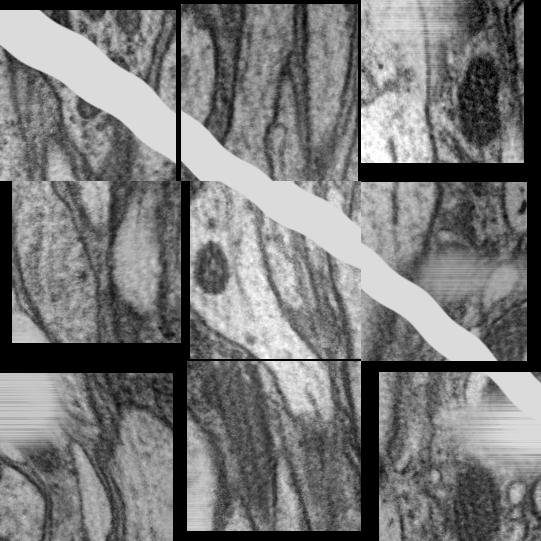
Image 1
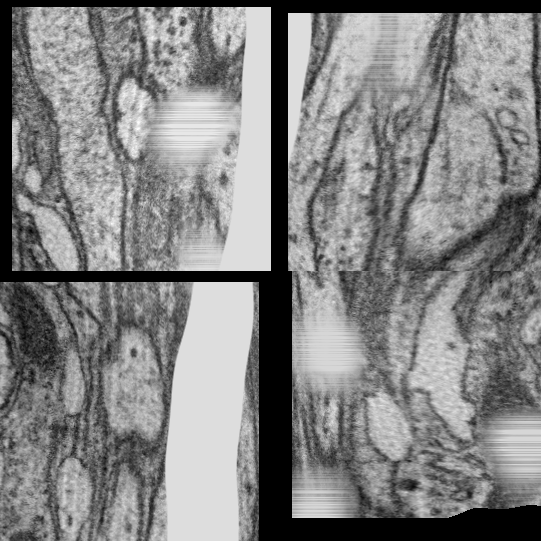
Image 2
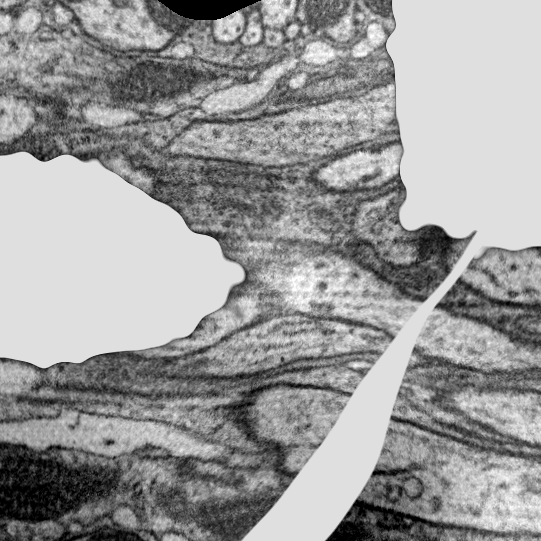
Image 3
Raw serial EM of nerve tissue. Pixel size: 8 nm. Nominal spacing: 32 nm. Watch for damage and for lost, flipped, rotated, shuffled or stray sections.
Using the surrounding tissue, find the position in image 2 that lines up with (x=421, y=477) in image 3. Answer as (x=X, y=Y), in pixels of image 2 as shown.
(x=493, y=108)

